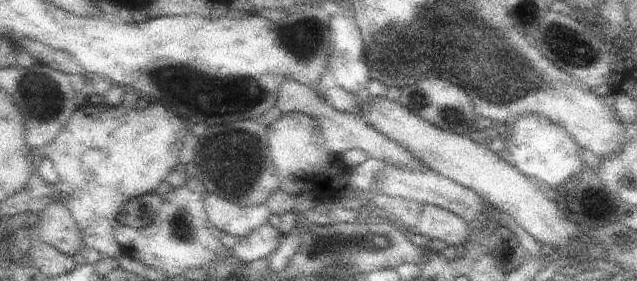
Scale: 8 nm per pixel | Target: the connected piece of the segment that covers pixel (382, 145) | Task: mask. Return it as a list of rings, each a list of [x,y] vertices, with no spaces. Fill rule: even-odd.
[[[284,80],[278,88],[278,104],[277,107],[280,109],[282,114],[288,114],[289,112],[304,112],[308,116],[314,118],[314,122],[318,124],[320,132],[322,132],[322,138],[328,146],[330,152],[334,154],[344,154],[346,150],[352,148],[359,148],[364,150],[369,157],[378,158],[385,160],[389,164],[397,165],[403,169],[410,170],[426,170],[430,172],[432,168],[426,166],[422,160],[418,160],[412,152],[408,152],[404,146],[400,146],[398,142],[394,142],[388,136],[384,136],[382,132],[378,132],[376,128],[372,128],[359,111],[344,112],[336,110],[328,102],[324,102],[322,96],[316,96],[308,86],[294,80]],[[298,92],[298,94],[296,94]]]

